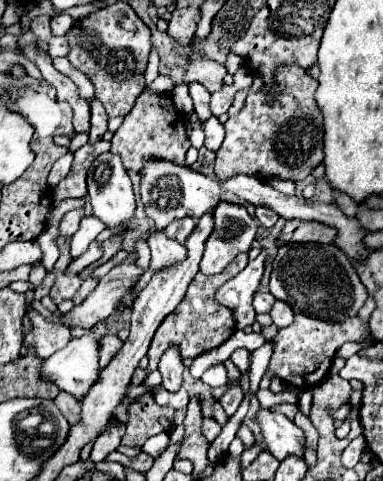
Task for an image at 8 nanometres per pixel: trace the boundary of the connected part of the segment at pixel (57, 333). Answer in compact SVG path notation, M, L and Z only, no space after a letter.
M29 303L27 305L27 315L30 317L30 321L34 323L34 329L32 329L32 335L28 335L24 341L26 341L26 345L32 345L38 351L40 357L48 359L58 349L66 347L66 343L72 339L68 327L54 325L50 321L42 319L40 313Z

